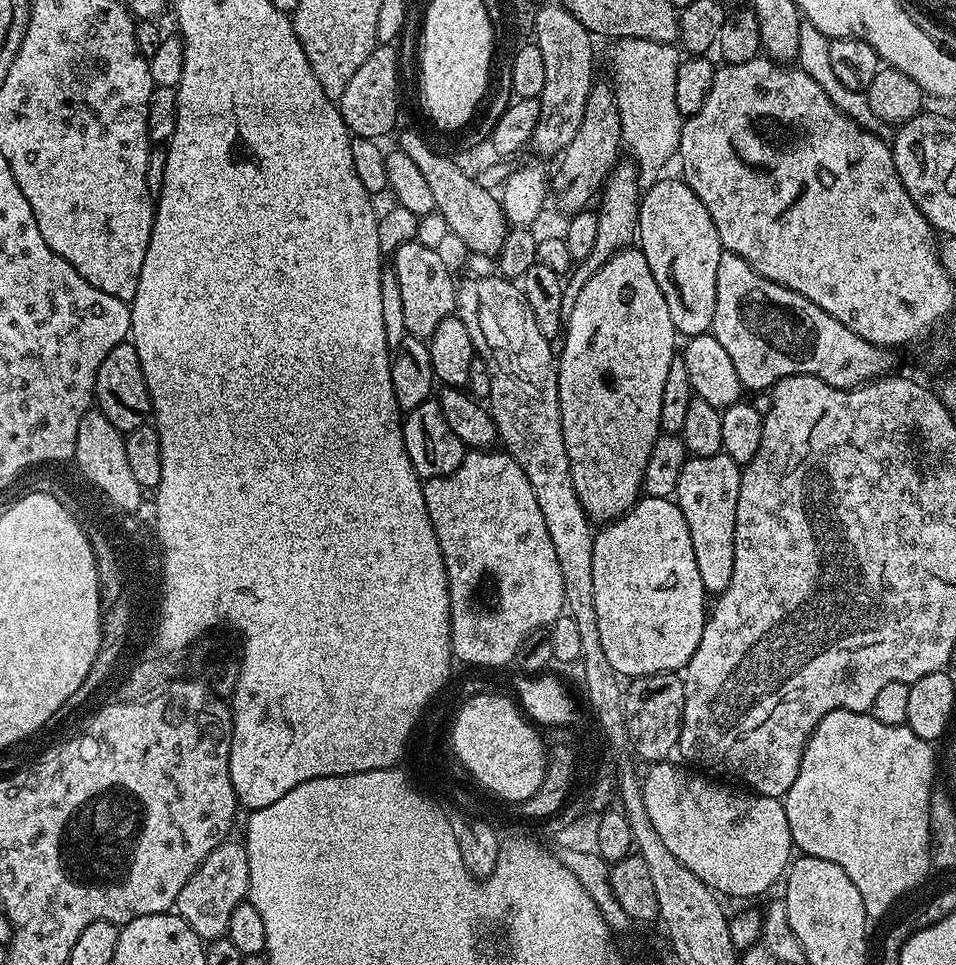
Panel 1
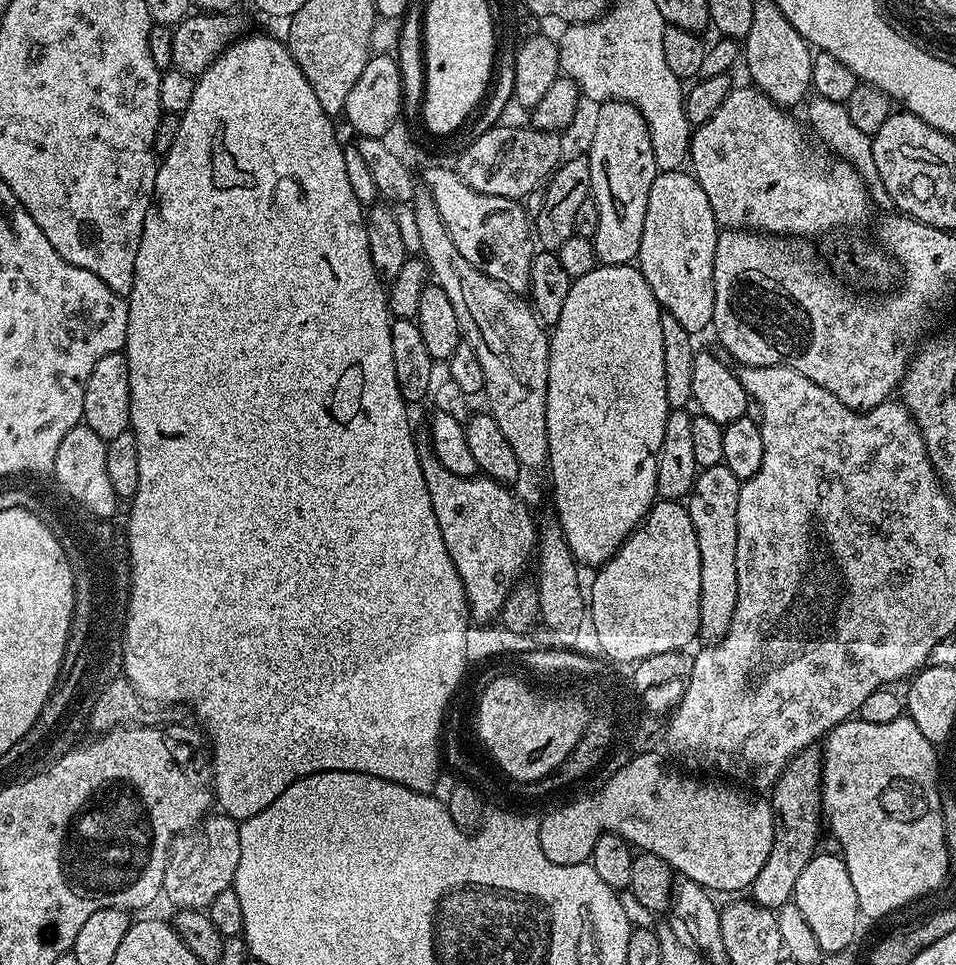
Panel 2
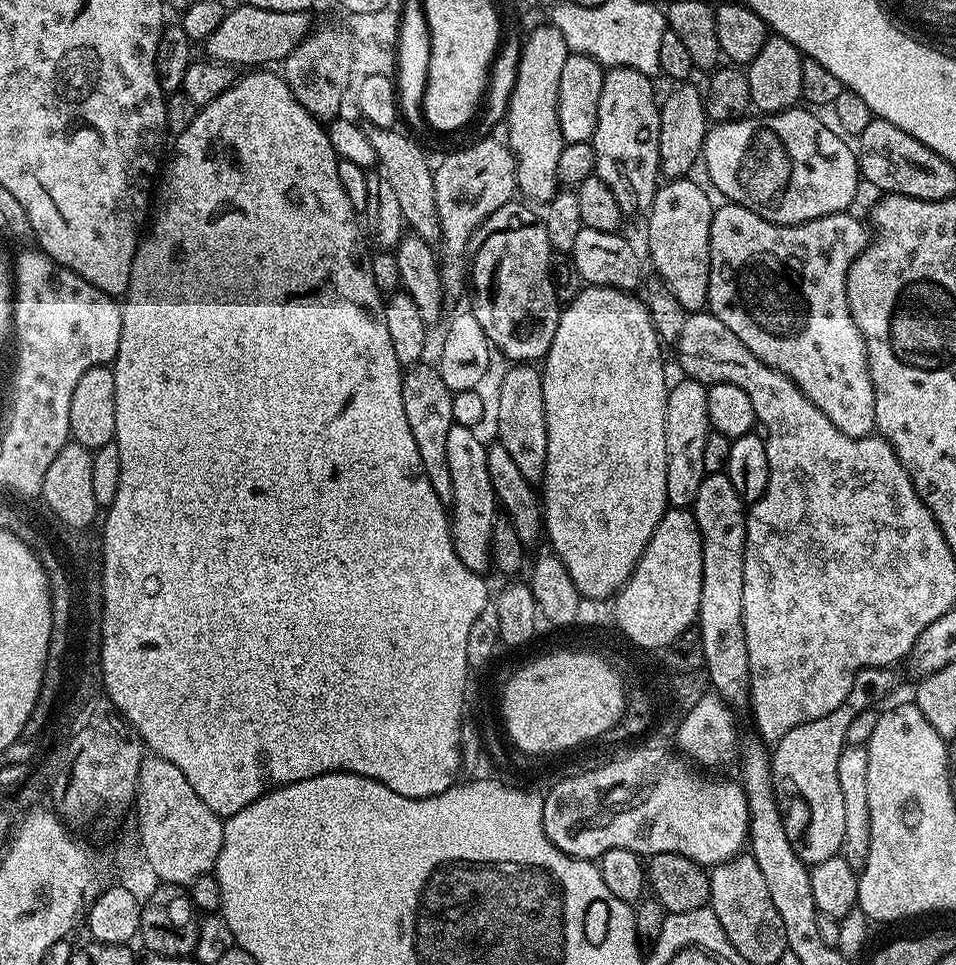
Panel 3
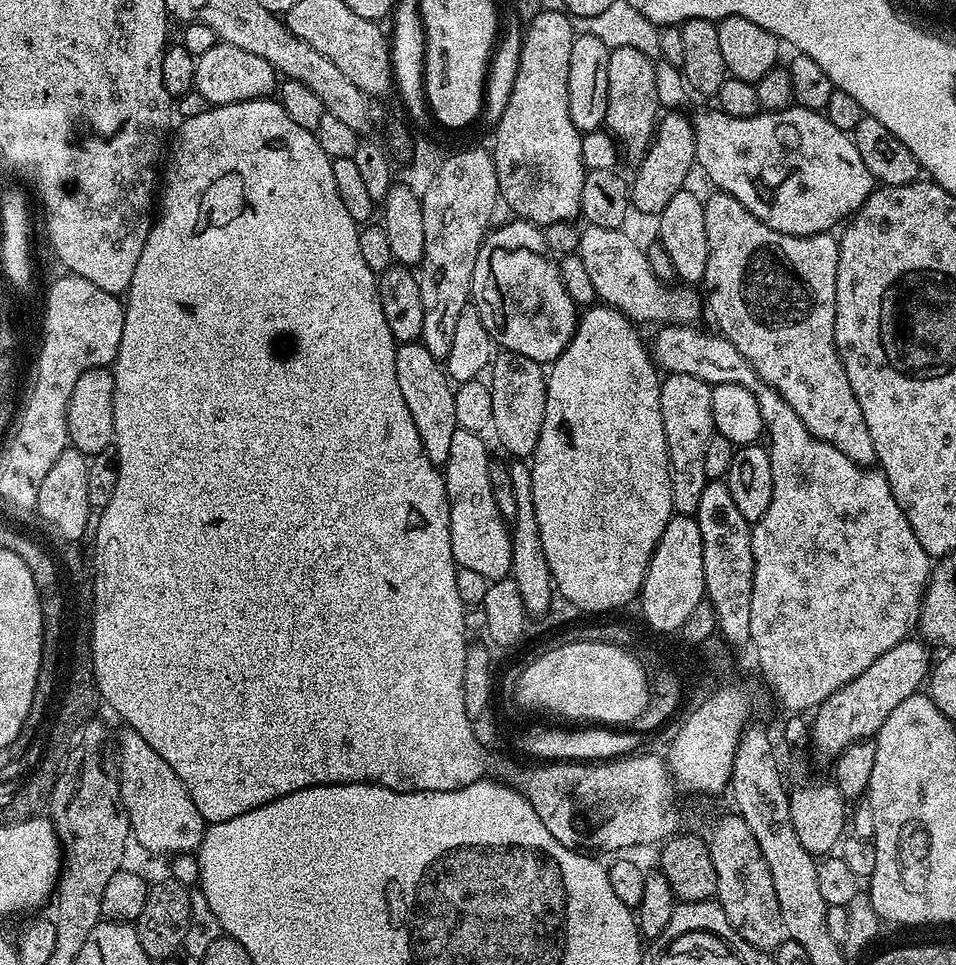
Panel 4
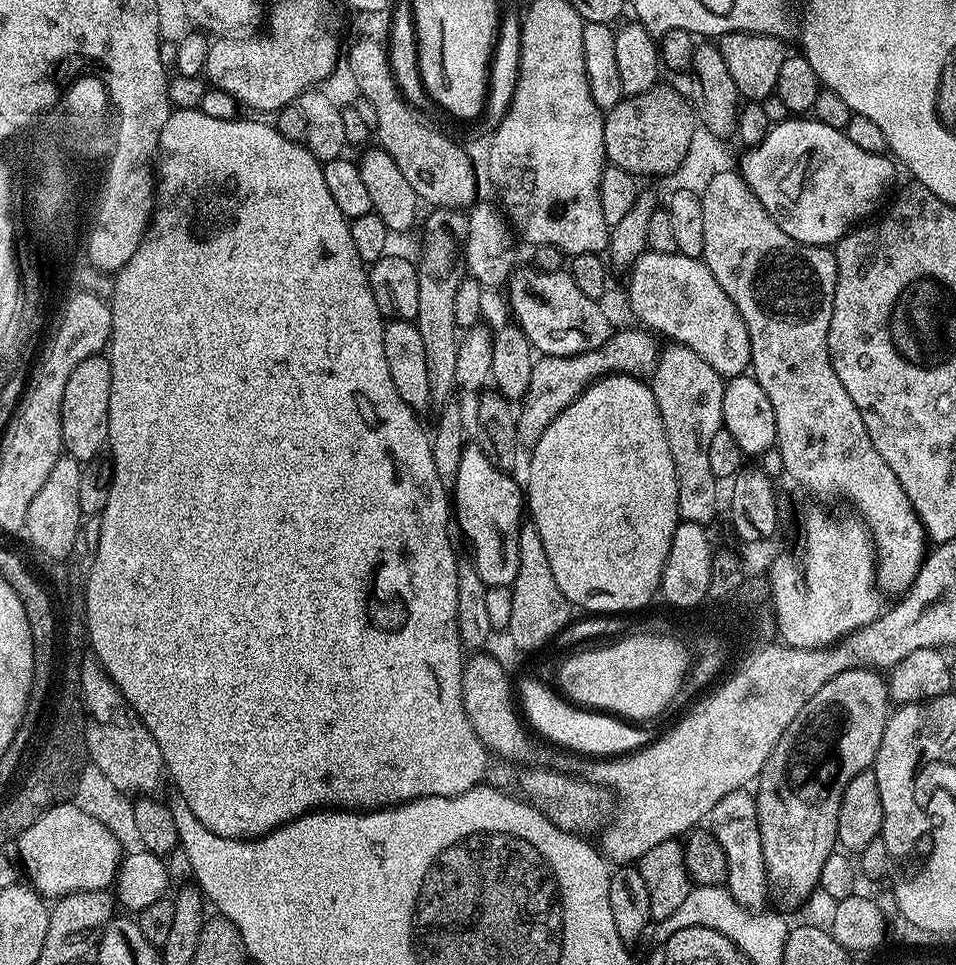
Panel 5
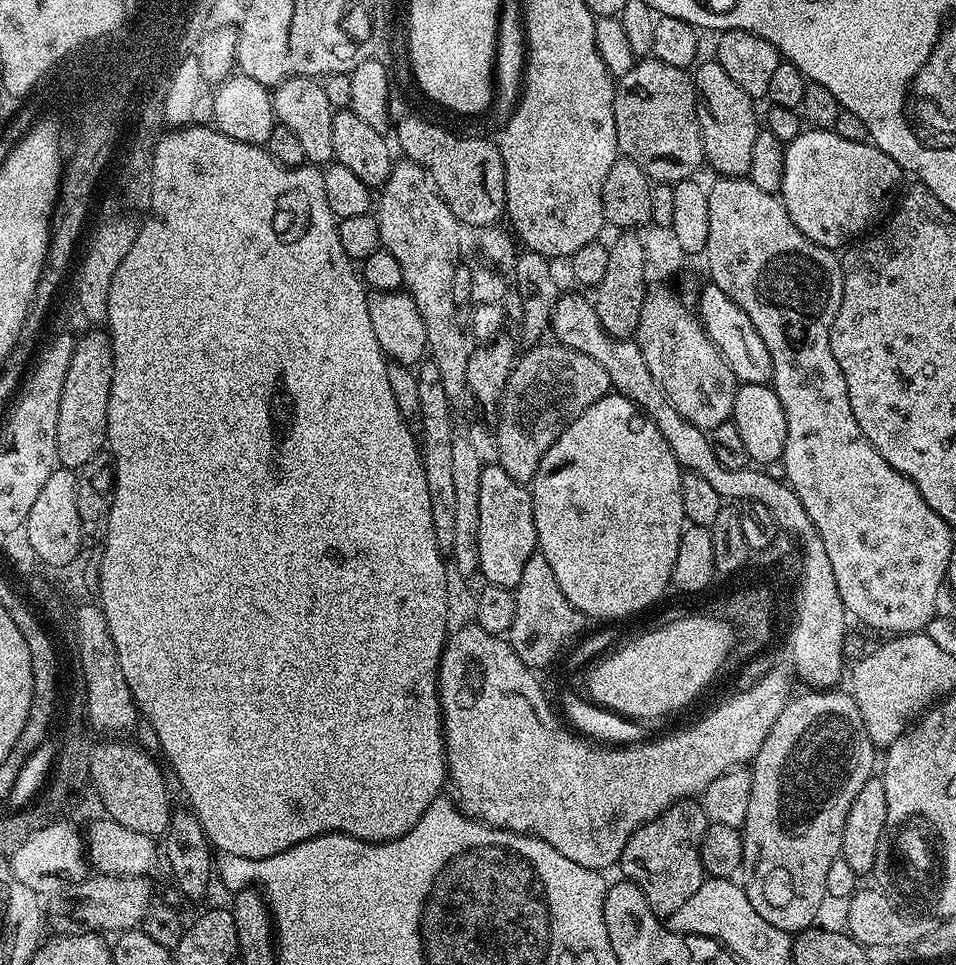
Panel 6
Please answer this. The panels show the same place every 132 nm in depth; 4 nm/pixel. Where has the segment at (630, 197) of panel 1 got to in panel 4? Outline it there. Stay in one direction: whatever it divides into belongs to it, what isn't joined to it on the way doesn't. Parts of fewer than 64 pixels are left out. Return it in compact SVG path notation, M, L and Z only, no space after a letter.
M634 46L613 48L606 62L606 82L608 83L608 101L606 102L607 131L618 138L619 147L625 160L639 162L648 151L656 131L658 117L662 109L658 102L658 90L654 87L653 57L634 50Z

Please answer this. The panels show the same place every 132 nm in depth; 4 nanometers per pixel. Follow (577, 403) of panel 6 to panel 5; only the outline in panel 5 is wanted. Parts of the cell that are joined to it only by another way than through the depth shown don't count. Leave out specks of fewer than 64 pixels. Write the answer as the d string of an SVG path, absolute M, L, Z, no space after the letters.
M643 327L624 328L613 331L612 337L601 348L585 352L582 356L545 356L535 361L530 374L529 388L518 408L519 439L534 442L570 406L570 402L579 398L593 380L601 376L623 374L637 378L648 378L662 355L661 345L656 345L657 337Z

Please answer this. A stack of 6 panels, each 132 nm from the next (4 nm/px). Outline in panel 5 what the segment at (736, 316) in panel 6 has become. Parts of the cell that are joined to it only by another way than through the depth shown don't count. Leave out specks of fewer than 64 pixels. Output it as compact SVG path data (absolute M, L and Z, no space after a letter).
M646 250L632 264L628 276L628 304L645 329L669 336L669 341L686 346L702 358L702 362L710 362L719 376L731 378L743 376L749 371L752 363L750 354L750 336L746 334L746 322L742 322L742 314L738 314L738 306L730 302L726 290L718 286L718 278L710 274L703 259L694 256L683 256L680 252L653 252Z

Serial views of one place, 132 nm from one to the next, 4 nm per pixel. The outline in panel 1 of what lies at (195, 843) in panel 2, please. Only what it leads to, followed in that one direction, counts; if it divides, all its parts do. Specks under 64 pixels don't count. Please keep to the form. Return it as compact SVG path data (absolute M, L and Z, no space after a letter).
M225 842L209 854L198 866L198 870L182 886L174 905L175 915L182 917L198 934L200 939L211 942L227 937L230 926L230 914L234 914L234 906L245 903L248 895L248 879L250 866L243 843Z

